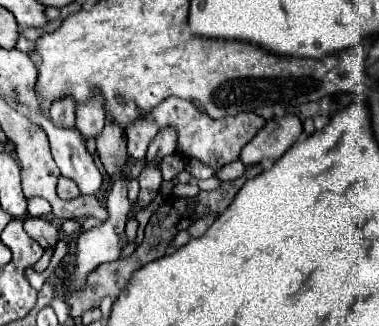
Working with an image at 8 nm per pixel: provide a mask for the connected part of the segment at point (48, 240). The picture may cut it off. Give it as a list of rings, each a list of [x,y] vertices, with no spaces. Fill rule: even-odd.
[[[27,218],[27,220],[23,220],[23,228],[45,250],[53,248],[57,244],[57,240],[59,240],[59,226],[55,226],[55,222],[51,222],[51,220],[45,220],[45,218]]]

